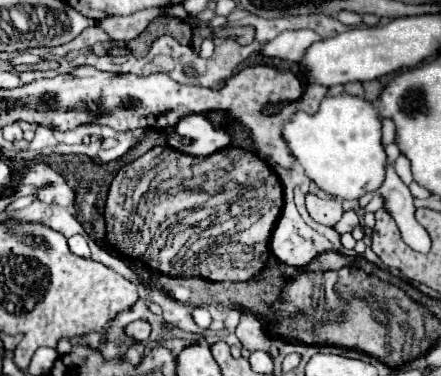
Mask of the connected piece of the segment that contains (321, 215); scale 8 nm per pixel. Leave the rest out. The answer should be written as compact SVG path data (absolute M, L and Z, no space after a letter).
M308 194L306 208L310 216L322 224L336 224L340 220L340 200L338 198L320 200L314 194Z

